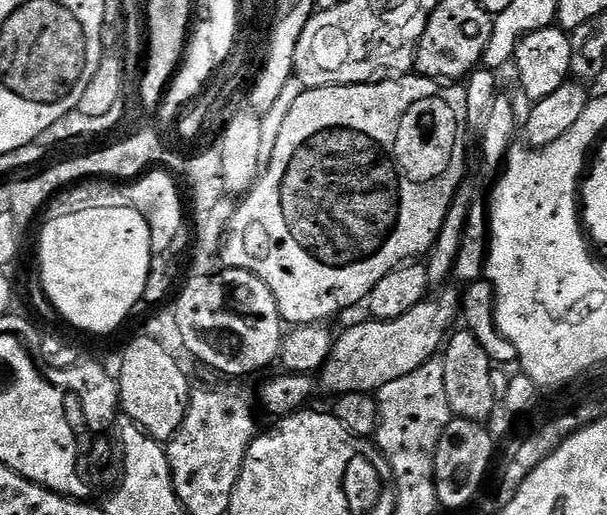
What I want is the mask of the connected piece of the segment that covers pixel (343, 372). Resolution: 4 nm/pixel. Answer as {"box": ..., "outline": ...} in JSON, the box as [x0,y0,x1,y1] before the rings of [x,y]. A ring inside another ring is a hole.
{"box":[320,288,460,395],"outline":[[[443,288],[438,301],[427,299],[412,307],[408,315],[391,321],[365,319],[359,325],[337,334],[330,357],[320,370],[320,385],[333,395],[343,393],[374,393],[392,379],[412,375],[425,361],[431,360],[443,348],[451,332],[454,317],[460,313],[459,290]]]}

